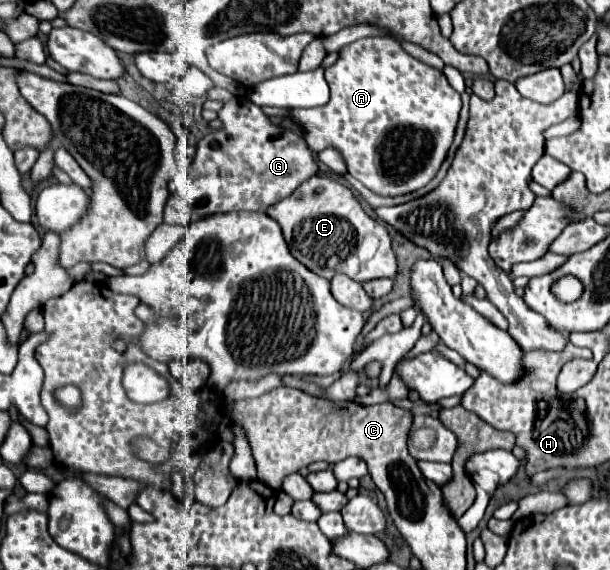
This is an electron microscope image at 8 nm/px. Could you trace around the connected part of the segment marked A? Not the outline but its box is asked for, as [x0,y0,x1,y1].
[290,37,460,197]

